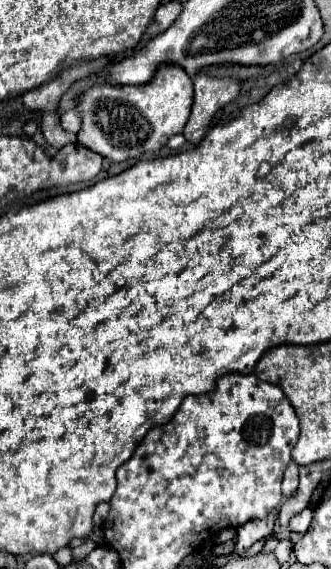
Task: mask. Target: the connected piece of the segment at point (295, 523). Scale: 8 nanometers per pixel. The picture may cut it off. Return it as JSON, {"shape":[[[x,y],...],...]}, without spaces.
{"shape":[[[305,507],[301,513],[297,513],[291,521],[289,521],[289,529],[291,531],[299,531],[299,533],[305,533],[311,525],[311,519],[313,519],[313,511],[309,507]]]}

